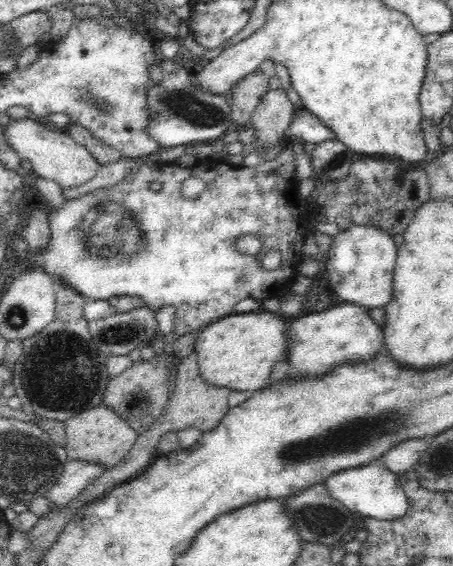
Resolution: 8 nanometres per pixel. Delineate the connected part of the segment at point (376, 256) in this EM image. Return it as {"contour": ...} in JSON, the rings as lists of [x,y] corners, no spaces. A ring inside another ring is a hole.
{"contour":[[[358,223],[348,229],[340,230],[332,237],[331,247],[325,253],[323,271],[328,277],[328,287],[335,299],[350,301],[371,309],[384,307],[393,298],[393,273],[396,265],[398,248],[394,244],[393,236],[389,235],[377,225],[371,223]]]}

